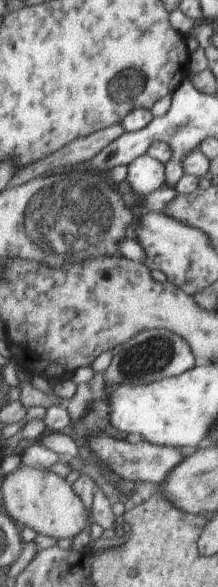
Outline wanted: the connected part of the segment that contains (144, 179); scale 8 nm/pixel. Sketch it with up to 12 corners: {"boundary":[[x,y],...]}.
{"boundary":[[144,154],[127,165],[131,192],[163,188],[165,164]]}

